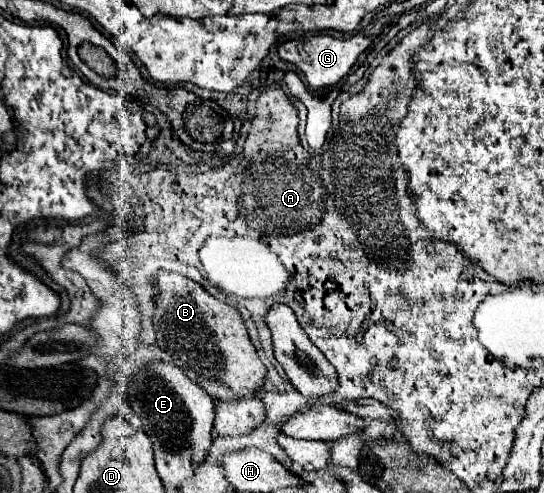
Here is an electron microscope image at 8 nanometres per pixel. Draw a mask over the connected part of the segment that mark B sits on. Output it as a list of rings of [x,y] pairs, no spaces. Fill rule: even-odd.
[[[161,270],[155,278],[155,314],[153,326],[157,344],[171,360],[207,394],[215,398],[239,398],[239,394],[255,394],[263,386],[265,366],[261,364],[235,306],[211,296],[201,284]]]

